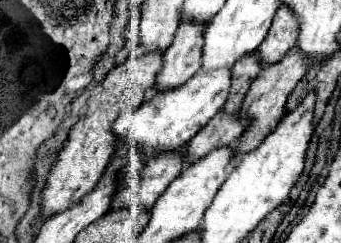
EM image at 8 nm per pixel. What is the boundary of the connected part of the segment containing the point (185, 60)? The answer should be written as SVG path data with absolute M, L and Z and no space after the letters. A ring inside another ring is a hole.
M179 24L173 44L163 54L163 72L157 76L157 90L185 84L201 68L203 34L205 28L197 28L197 24Z

